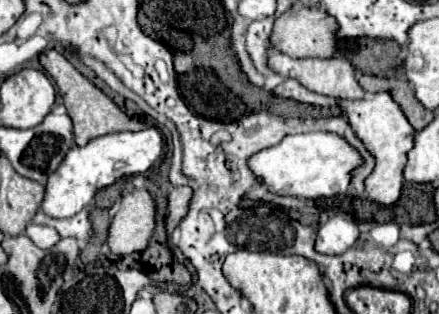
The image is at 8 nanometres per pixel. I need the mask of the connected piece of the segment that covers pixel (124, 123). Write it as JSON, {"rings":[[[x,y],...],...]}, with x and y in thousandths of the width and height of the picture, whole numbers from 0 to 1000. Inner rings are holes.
{"rings":[[[100,159],[87,178],[91,204],[100,210],[100,223],[123,248],[150,357],[164,382],[164,420],[169,420],[169,452],[173,459],[200,459],[205,446],[237,433],[237,427],[255,427],[255,420],[282,420],[282,414],[319,414],[323,395],[296,382],[232,287],[223,287],[200,248],[191,248],[141,172],[132,172],[128,159]]]}

